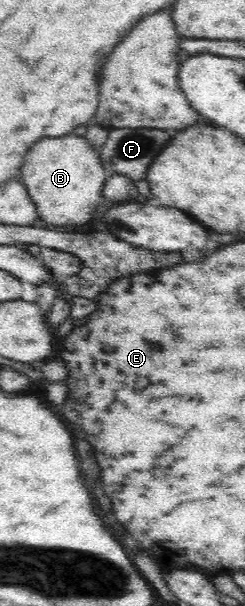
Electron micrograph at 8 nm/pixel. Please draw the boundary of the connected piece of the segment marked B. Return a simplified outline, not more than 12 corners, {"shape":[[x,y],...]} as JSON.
{"shape":[[86,137],[35,142],[19,178],[39,224],[89,221],[108,176]]}

